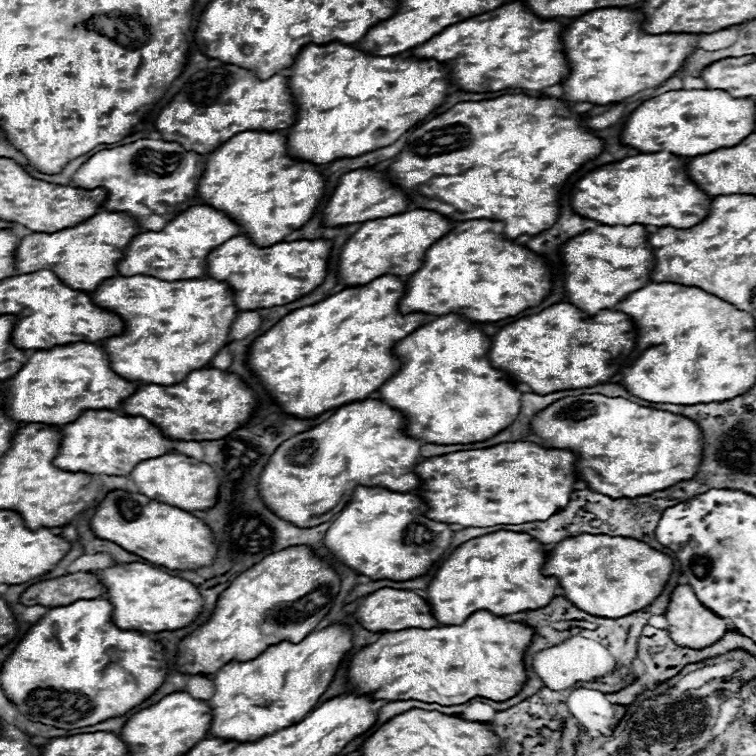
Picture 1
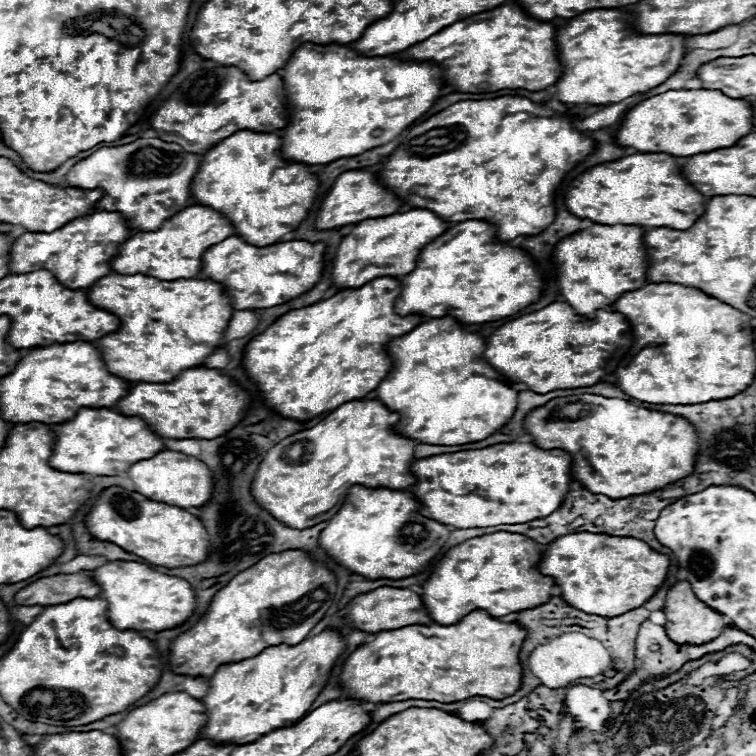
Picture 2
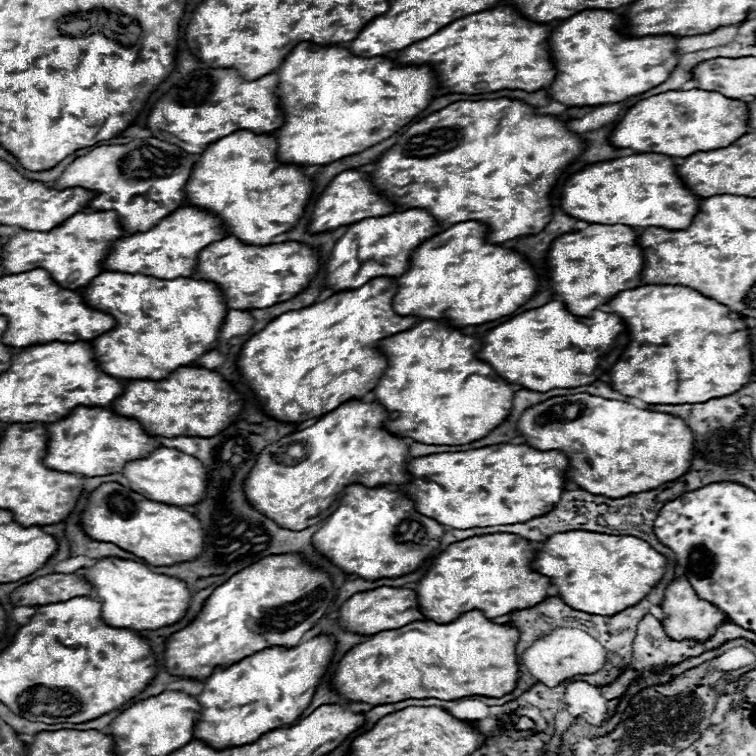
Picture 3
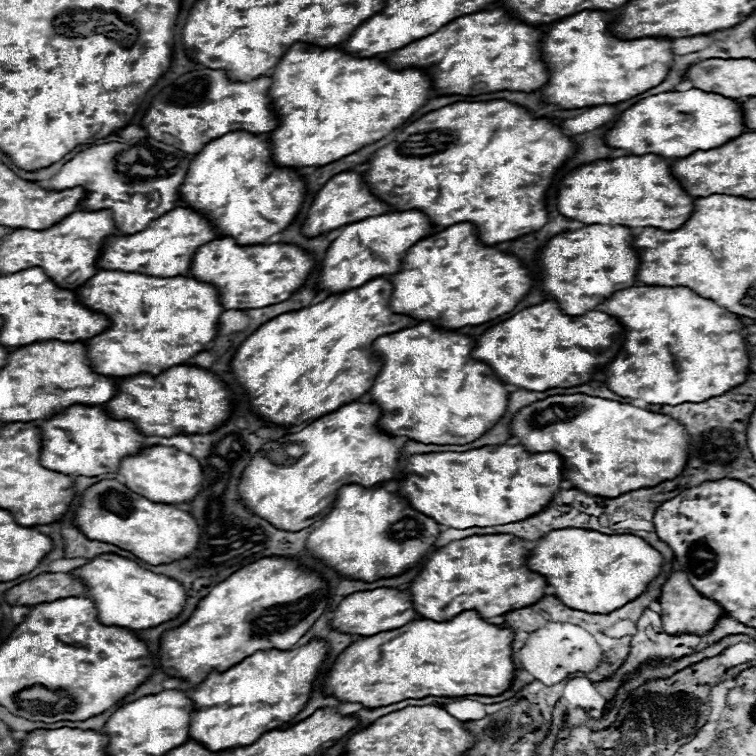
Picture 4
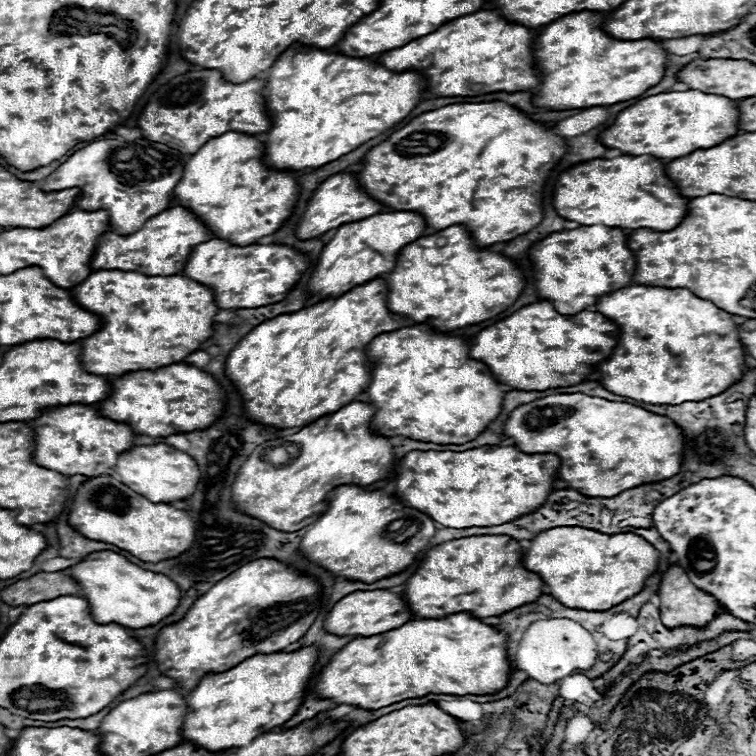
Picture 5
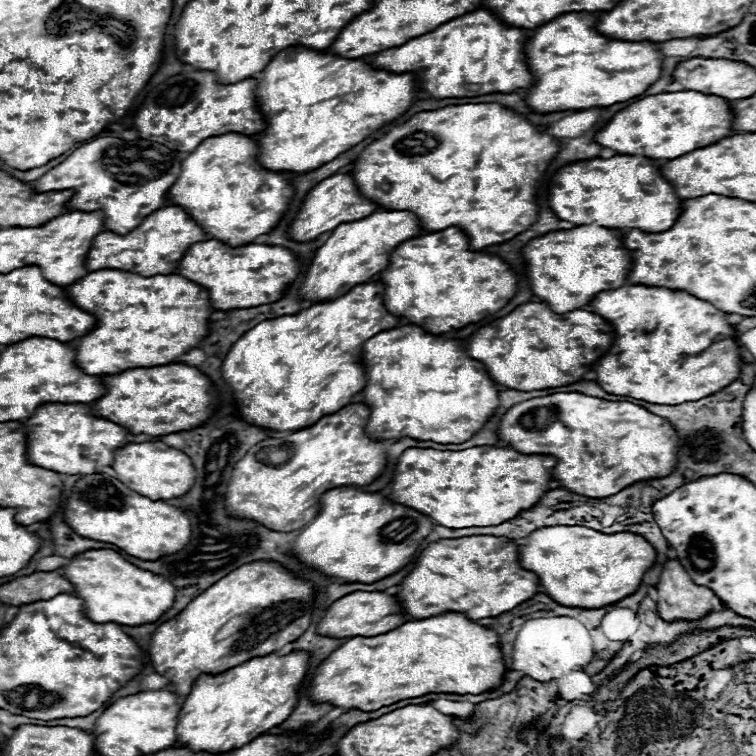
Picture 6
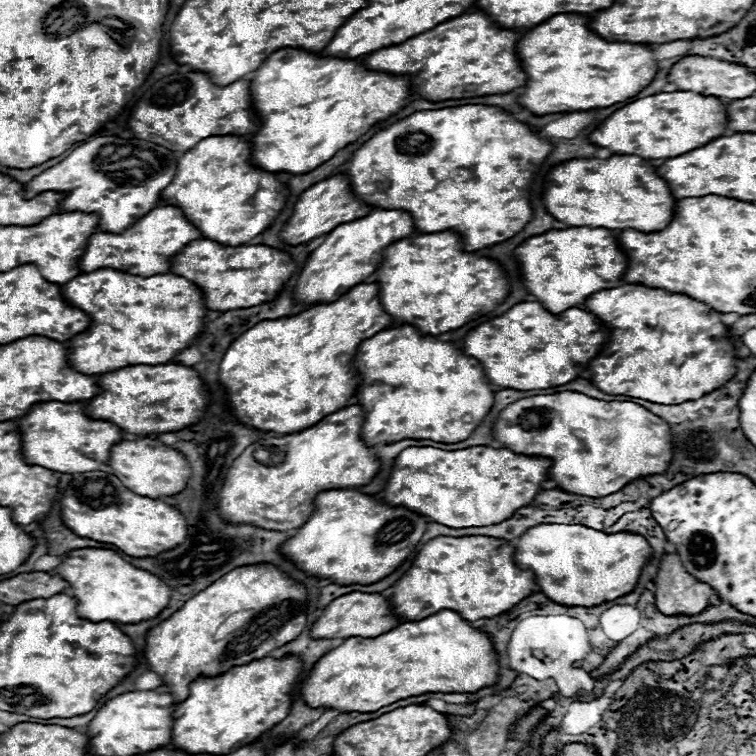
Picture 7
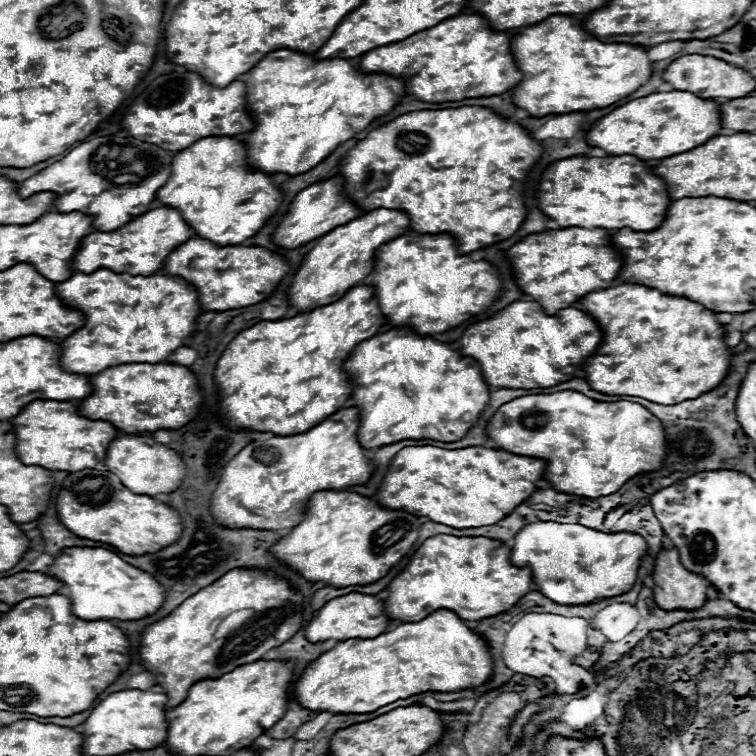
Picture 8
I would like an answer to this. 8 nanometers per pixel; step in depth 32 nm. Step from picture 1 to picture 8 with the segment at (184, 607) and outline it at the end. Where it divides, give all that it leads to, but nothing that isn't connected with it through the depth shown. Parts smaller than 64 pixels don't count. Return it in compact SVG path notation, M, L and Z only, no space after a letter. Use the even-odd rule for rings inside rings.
M68 548L56 554L56 564L46 570L46 574L56 576L62 580L64 592L74 604L74 614L84 620L134 620L134 618L146 618L146 614L154 614L162 602L166 600L166 590L158 586L156 578L150 578L150 574L130 566L122 558L118 558L114 552L104 550L104 548Z

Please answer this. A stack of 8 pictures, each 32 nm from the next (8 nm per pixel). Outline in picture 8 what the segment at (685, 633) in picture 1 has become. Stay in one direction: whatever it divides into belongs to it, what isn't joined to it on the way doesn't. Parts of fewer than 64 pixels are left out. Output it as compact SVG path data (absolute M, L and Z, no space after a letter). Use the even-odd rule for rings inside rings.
M676 548L658 554L654 570L654 600L662 610L698 610L708 598L714 598L710 588L712 586L704 578L682 566Z

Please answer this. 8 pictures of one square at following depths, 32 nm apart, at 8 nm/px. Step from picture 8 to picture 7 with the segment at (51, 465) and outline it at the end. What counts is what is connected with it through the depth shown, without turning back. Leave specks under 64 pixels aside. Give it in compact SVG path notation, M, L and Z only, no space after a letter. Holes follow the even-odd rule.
M40 402L30 410L30 414L18 418L16 424L22 432L24 460L64 474L100 470L110 462L110 446L122 442L126 436L126 432L116 424L90 418L82 402Z

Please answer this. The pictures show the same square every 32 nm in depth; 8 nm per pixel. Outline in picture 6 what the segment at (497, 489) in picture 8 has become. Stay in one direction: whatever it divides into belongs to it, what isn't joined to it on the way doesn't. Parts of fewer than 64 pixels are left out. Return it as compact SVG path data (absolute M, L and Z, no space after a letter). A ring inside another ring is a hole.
M476 446L460 452L410 448L398 458L394 478L392 478L392 492L388 494L388 498L426 514L436 524L446 528L498 526L498 522L506 522L506 518L514 518L514 514L520 514L522 510L530 510L534 502L540 502L540 498L550 490L548 484L552 482L554 466L556 466L554 456L522 454L522 452L516 452L514 448Z

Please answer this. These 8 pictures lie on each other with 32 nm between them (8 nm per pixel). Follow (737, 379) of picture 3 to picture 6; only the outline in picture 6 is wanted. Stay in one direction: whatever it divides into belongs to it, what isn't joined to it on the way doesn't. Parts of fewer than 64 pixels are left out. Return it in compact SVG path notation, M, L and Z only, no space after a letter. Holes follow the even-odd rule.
M642 284L622 286L618 290L598 294L590 304L590 310L606 318L616 328L614 346L594 364L596 382L610 394L630 396L650 404L676 406L716 394L740 376L740 346L734 326L726 320L728 314L714 308L710 302L694 298L686 290L668 290Z

